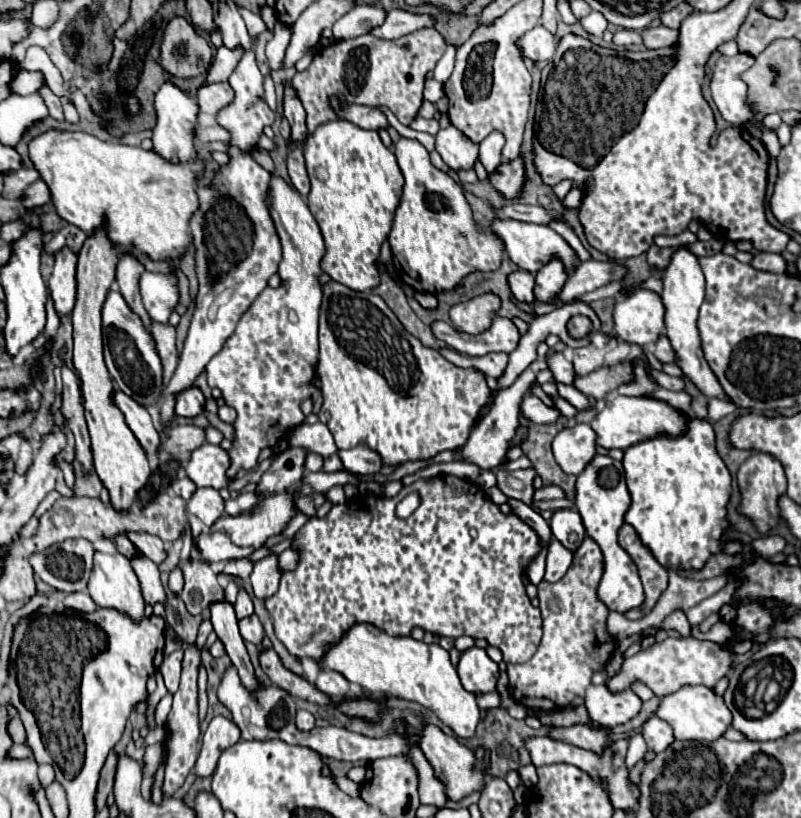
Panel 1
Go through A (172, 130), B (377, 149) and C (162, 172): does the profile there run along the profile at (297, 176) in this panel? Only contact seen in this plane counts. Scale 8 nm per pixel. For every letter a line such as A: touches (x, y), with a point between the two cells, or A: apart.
A: apart
B: touches (306, 171)
C: apart

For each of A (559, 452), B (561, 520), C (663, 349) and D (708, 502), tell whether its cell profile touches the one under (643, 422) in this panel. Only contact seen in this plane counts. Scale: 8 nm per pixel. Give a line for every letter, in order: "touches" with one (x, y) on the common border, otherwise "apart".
A: touches (593, 432)
B: apart
C: apart
D: touches (661, 434)

